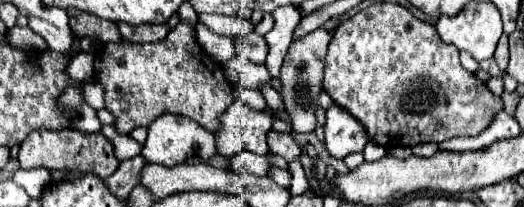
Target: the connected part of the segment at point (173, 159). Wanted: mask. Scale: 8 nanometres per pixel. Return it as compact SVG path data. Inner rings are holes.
M162 114L148 126L148 138L142 148L142 156L150 164L162 164L162 166L176 166L188 160L208 160L216 154L216 146L212 140L212 132L200 128L194 120L188 120L178 114Z

